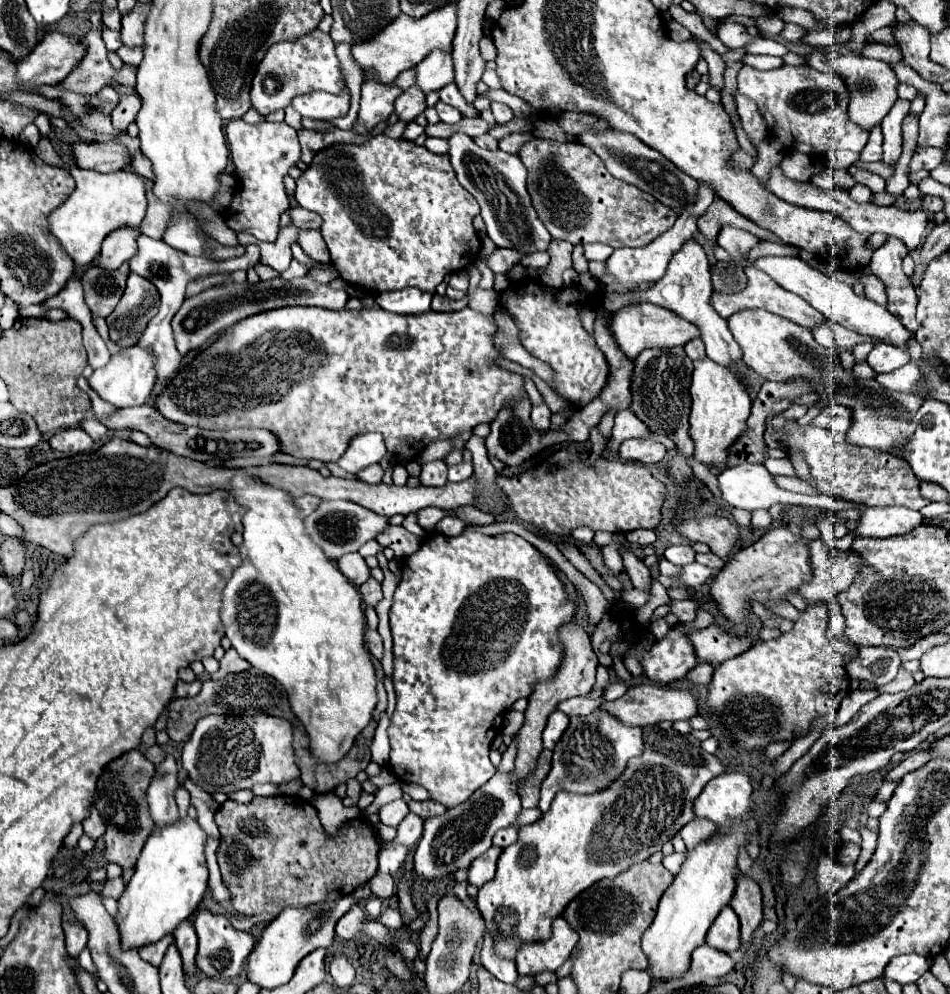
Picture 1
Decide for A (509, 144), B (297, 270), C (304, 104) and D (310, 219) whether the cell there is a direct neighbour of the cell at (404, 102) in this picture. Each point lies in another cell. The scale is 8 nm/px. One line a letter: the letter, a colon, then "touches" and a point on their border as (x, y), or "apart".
A: apart
B: apart
C: apart
D: apart

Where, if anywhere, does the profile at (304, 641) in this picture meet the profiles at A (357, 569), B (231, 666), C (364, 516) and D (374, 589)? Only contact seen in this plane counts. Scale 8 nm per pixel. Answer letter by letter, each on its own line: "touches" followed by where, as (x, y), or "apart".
A: touches (344, 575)
B: touches (241, 656)
C: touches (316, 541)
D: touches (360, 596)

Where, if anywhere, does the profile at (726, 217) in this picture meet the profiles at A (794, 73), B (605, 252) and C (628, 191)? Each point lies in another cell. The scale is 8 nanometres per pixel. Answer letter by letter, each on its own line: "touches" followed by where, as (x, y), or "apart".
A: apart
B: apart
C: apart

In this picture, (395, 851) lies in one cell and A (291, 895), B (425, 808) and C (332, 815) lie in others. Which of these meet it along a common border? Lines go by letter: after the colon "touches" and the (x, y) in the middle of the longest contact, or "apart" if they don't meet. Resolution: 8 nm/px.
A: touches (378, 859)
B: apart
C: apart

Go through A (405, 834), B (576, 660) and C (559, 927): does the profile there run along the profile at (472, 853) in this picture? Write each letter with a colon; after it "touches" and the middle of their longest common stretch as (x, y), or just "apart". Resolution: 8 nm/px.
A: touches (421, 836)
B: touches (516, 775)
C: apart

